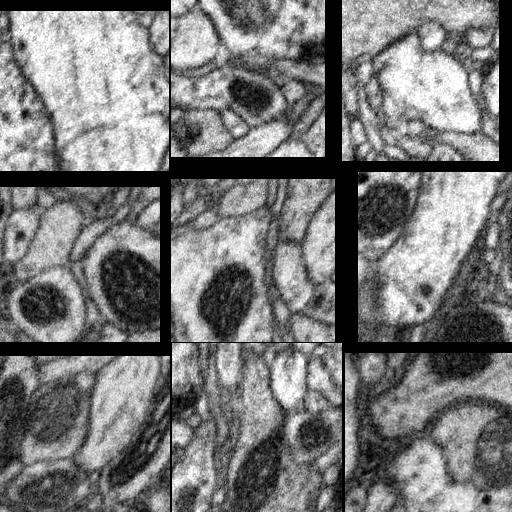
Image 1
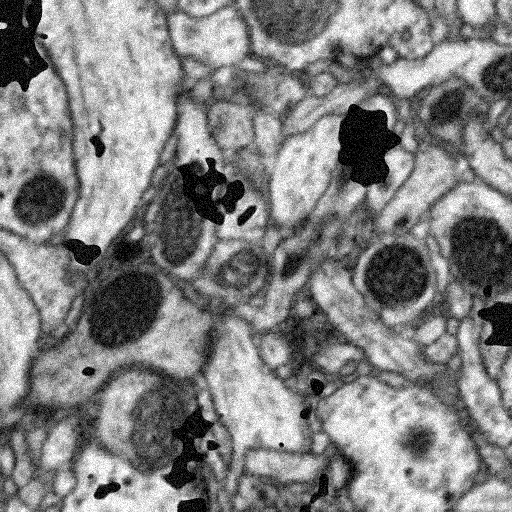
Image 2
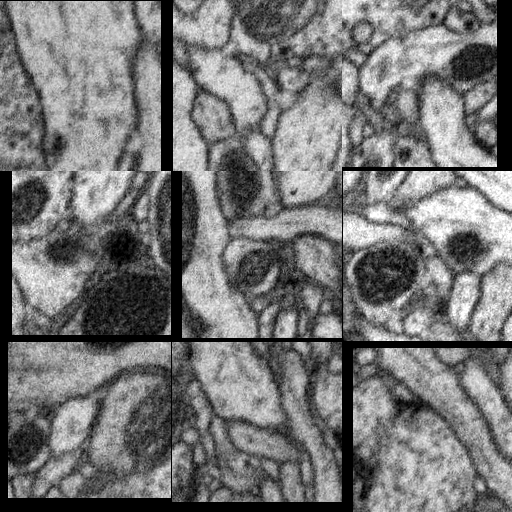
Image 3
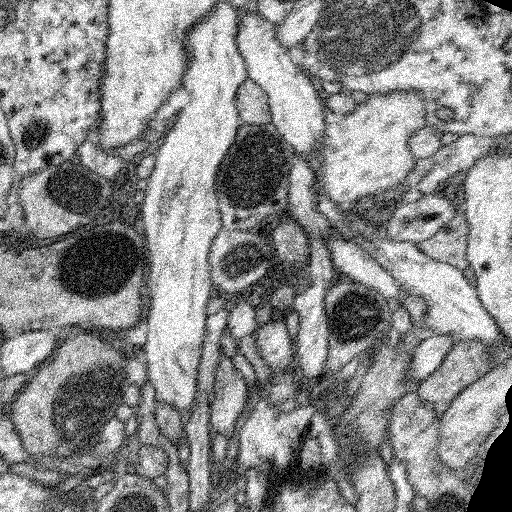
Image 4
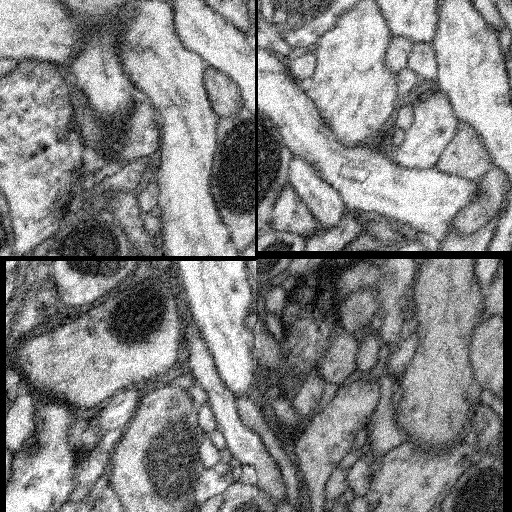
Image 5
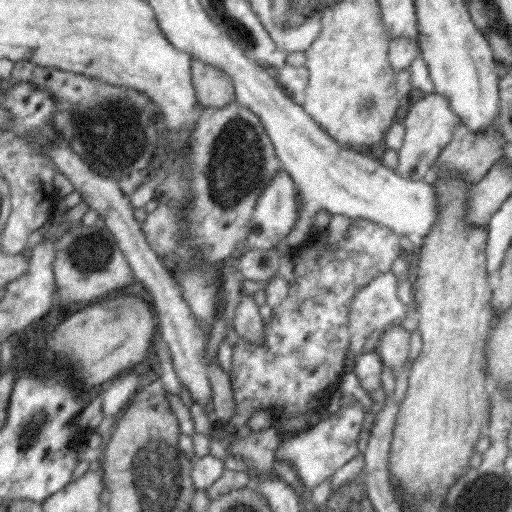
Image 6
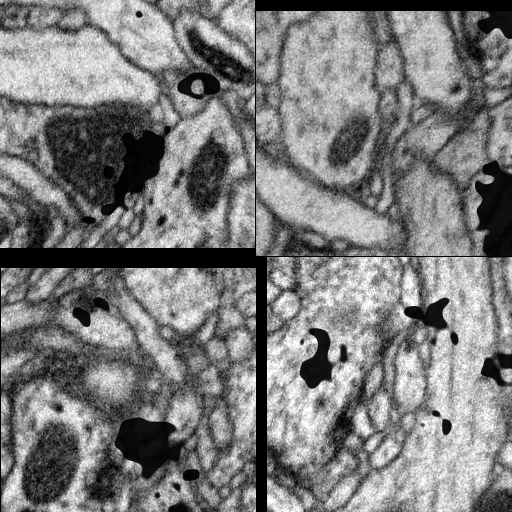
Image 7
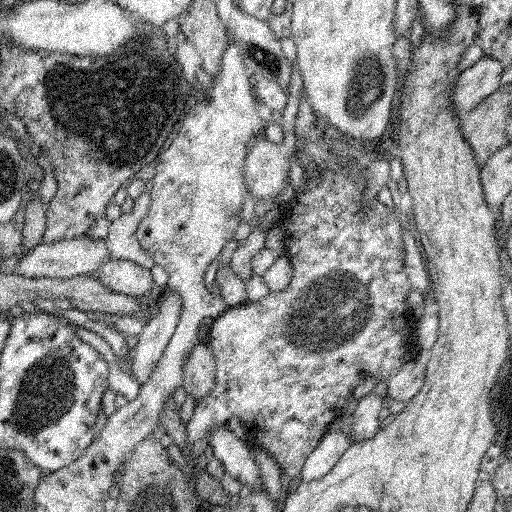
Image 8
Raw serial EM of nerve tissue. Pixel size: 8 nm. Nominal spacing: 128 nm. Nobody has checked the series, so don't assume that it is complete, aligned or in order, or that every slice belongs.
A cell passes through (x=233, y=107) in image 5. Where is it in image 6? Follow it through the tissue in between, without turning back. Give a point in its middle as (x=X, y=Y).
(x=215, y=90)

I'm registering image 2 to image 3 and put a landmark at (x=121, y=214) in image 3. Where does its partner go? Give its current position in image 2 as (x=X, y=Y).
(x=127, y=217)

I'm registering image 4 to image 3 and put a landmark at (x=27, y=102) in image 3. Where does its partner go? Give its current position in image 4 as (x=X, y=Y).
(x=97, y=29)

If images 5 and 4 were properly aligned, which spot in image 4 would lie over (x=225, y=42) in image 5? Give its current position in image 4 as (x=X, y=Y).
(x=268, y=51)

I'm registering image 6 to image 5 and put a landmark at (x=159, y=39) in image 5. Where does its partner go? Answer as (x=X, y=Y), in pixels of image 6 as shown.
(x=156, y=42)

